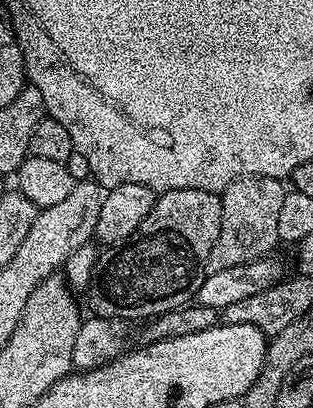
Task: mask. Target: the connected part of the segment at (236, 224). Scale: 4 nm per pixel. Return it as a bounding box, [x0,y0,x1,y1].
[207,176,288,270]

